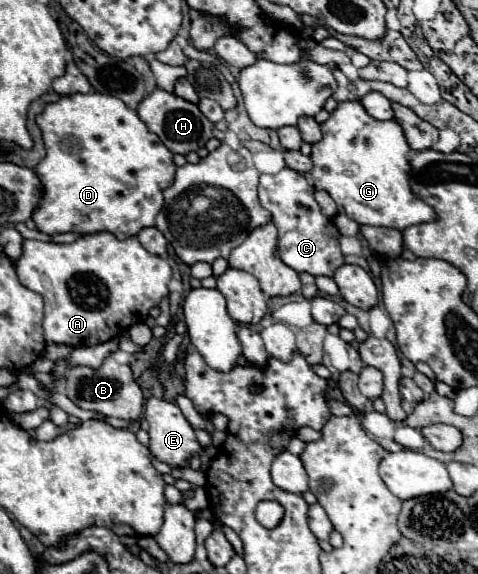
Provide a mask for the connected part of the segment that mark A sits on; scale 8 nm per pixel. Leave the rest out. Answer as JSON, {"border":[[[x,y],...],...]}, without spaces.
{"border":[[[112,233],[82,235],[70,245],[28,239],[24,241],[22,257],[16,261],[16,273],[18,273],[18,281],[24,287],[40,293],[44,299],[46,343],[64,343],[70,347],[104,343],[118,337],[132,325],[144,323],[148,311],[168,295],[168,281],[172,277],[172,269],[168,261],[148,253],[136,237],[128,237],[120,241]]]}

